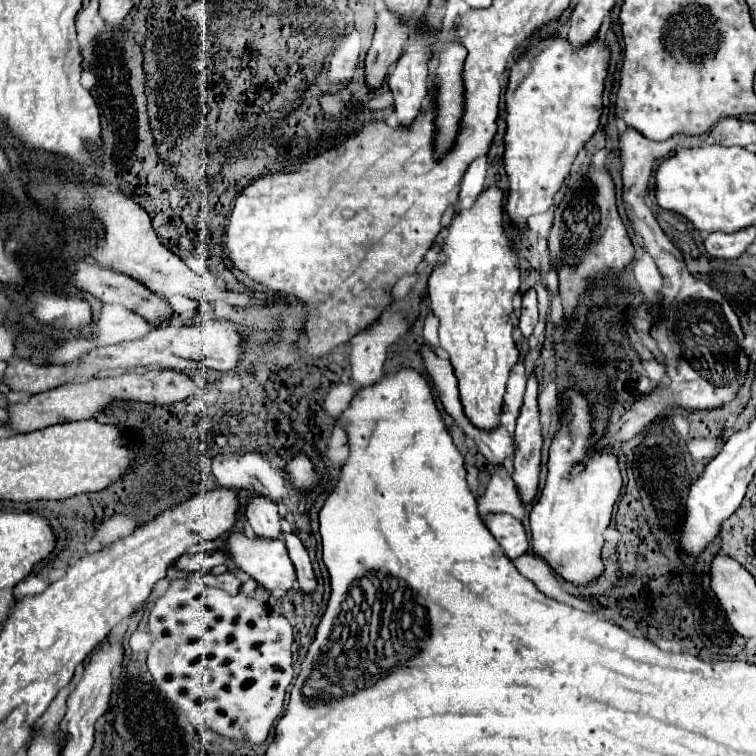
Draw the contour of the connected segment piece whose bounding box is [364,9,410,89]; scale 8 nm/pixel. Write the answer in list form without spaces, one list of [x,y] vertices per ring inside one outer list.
[[[384,9],[378,15],[376,35],[372,39],[372,47],[366,55],[366,85],[370,89],[378,89],[390,73],[390,67],[400,59],[404,51],[404,43],[410,37],[408,27],[398,21],[394,13]]]

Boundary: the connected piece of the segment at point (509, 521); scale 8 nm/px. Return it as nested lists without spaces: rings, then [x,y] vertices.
[[[496,513],[496,515],[486,515],[484,523],[510,559],[516,559],[528,551],[530,543],[526,529],[522,531],[522,523],[516,517]]]

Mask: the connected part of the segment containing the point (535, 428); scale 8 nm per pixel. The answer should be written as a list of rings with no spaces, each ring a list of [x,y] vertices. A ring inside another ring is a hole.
[[[530,375],[522,413],[516,421],[514,433],[516,453],[514,453],[514,483],[520,493],[522,505],[530,505],[538,491],[538,475],[540,475],[540,449],[542,449],[542,433],[540,433],[540,409],[538,409],[538,381]]]

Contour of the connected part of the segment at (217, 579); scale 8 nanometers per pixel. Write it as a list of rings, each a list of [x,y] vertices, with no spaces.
[[[206,571],[206,575],[204,575],[204,581],[208,583],[208,585],[214,585],[214,587],[218,587],[218,589],[224,589],[224,591],[228,591],[228,593],[238,593],[240,591],[240,579],[234,575],[234,573],[224,573],[224,575],[212,575],[212,573],[208,573]]]

